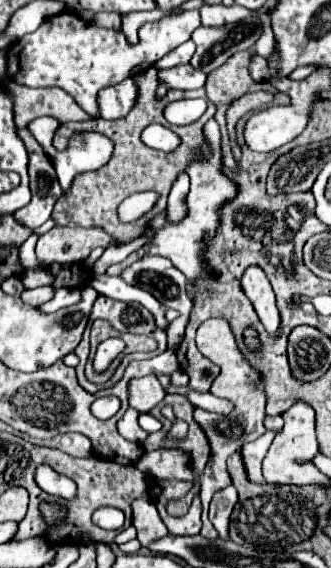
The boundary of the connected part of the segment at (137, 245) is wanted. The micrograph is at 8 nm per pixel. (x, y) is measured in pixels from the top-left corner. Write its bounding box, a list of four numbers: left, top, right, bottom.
[93,232,153,275]

